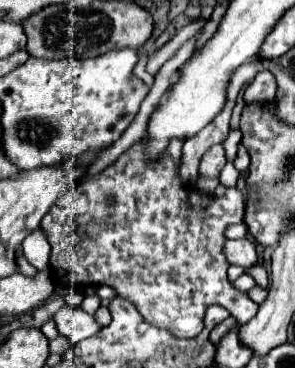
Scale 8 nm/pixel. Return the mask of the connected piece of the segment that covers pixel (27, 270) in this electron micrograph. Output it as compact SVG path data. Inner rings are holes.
M21 248L17 251L16 263L19 271L25 276L32 277L37 273L37 270L30 263L28 263L28 261L24 257Z

